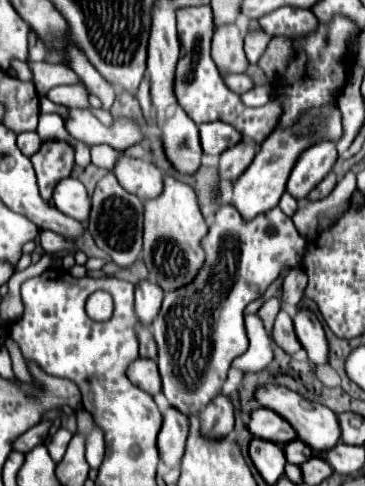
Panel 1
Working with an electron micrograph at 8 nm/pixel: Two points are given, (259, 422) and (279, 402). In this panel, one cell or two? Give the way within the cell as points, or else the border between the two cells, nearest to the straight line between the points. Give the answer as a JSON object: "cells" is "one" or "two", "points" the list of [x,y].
{"cells":"two","points":[[259,407],[272,409],[272,412],[276,412],[278,416],[284,417],[284,420],[287,420],[288,424],[295,428],[297,437]]}

